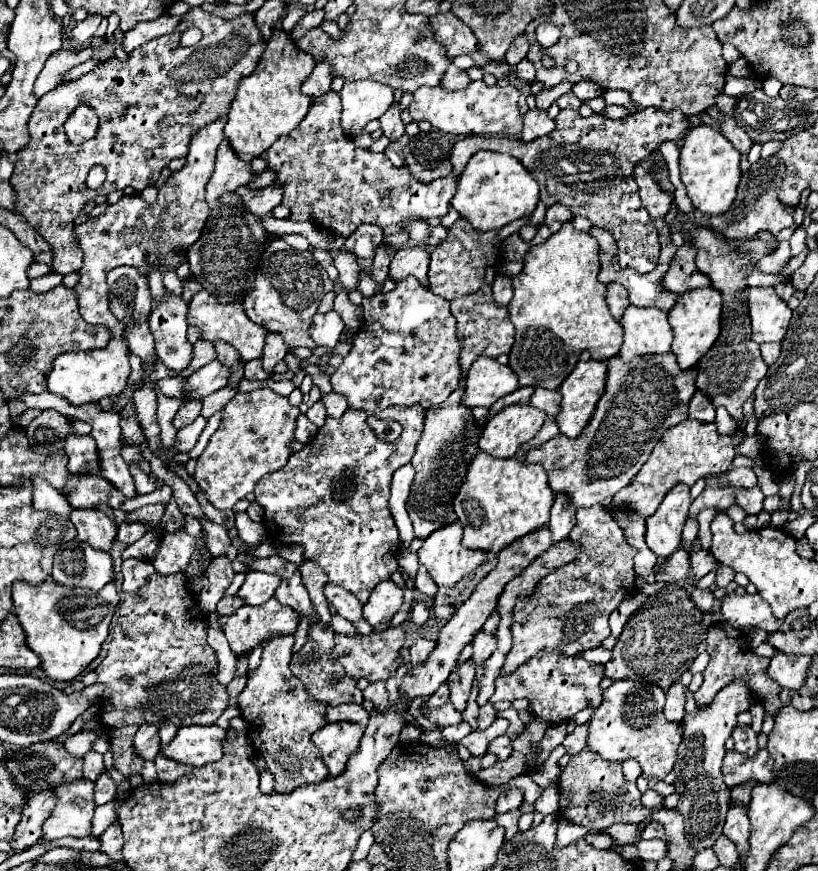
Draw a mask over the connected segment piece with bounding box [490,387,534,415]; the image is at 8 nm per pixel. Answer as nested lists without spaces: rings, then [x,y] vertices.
[[[520,387],[516,389],[514,393],[498,399],[492,407],[490,407],[490,415],[496,415],[500,413],[504,407],[510,407],[510,405],[530,405],[530,397],[534,395],[534,389],[532,387]]]

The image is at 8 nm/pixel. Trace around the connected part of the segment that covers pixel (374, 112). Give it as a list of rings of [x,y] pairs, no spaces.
[[[354,81],[344,83],[340,91],[342,99],[342,129],[358,133],[372,119],[380,119],[394,103],[390,87],[376,81]]]

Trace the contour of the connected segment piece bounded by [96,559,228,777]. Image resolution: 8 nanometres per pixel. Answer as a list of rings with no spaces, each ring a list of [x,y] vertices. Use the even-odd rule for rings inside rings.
[[[126,559],[122,563],[122,593],[124,599],[118,607],[118,619],[114,627],[114,639],[110,643],[108,655],[96,667],[98,683],[104,683],[106,689],[100,697],[100,725],[110,737],[110,751],[114,756],[114,769],[124,777],[130,777],[134,771],[142,771],[144,761],[139,758],[133,746],[133,738],[142,723],[152,725],[212,725],[228,707],[226,687],[216,681],[216,655],[206,641],[206,621],[198,613],[198,605],[188,591],[184,573],[158,575],[150,569],[146,559]]]

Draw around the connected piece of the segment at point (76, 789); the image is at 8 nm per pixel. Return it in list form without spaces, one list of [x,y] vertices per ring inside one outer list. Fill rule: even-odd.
[[[78,779],[74,783],[60,783],[56,789],[56,805],[42,825],[42,837],[46,841],[60,837],[86,837],[92,829],[94,783]]]

